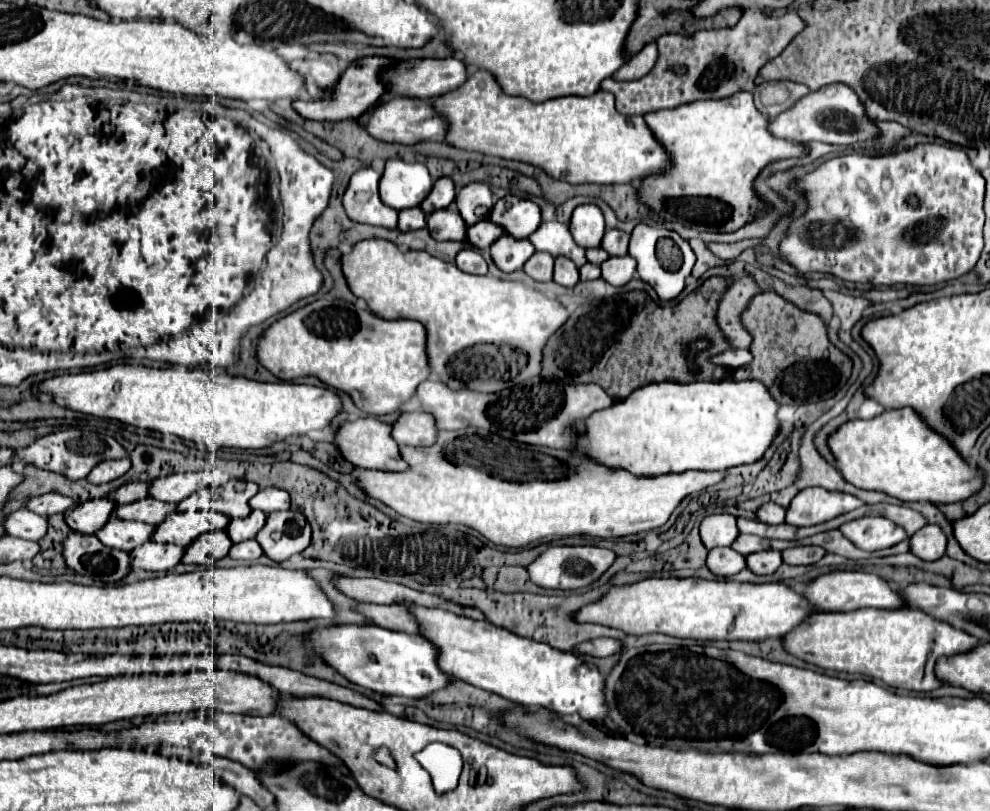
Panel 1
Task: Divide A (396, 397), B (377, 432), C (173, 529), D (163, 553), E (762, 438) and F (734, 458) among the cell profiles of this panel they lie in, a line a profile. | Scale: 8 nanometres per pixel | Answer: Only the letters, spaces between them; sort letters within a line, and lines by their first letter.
A
B
C
D
E F

